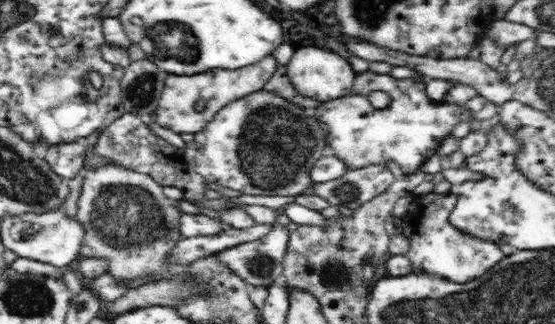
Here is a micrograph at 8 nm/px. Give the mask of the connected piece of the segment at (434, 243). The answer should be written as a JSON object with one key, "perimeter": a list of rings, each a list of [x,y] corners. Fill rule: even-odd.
{"perimeter":[[[427,193],[415,196],[416,202],[410,202],[408,209],[410,220],[404,222],[402,234],[408,237],[410,249],[407,257],[412,265],[412,272],[425,273],[433,277],[443,277],[457,284],[467,284],[487,272],[505,256],[500,247],[484,237],[474,237],[464,230],[458,229],[449,216],[457,203],[457,195]]]}

